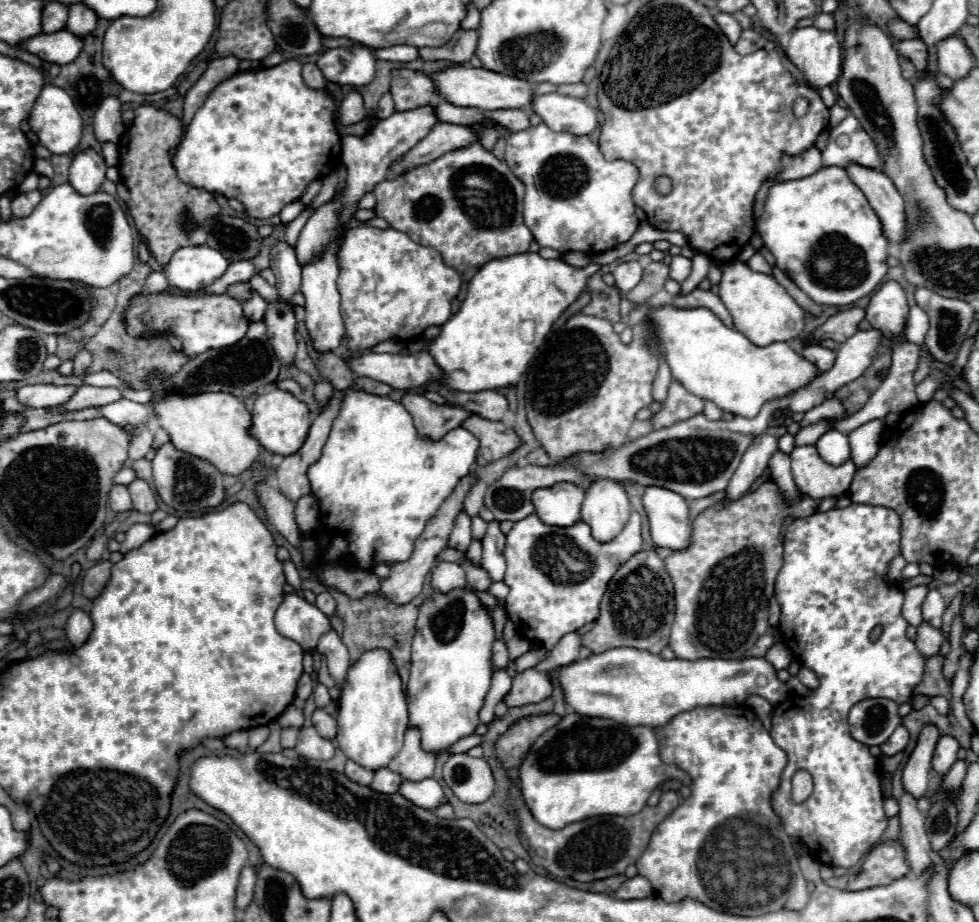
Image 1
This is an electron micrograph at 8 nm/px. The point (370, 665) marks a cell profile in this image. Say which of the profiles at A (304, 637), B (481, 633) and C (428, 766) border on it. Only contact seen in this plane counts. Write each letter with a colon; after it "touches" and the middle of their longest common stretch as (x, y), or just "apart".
A: apart
B: touches (407, 708)
C: touches (400, 748)

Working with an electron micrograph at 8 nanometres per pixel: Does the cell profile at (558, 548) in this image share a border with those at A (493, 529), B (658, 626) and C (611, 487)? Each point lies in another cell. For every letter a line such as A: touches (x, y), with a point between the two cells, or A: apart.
A: touches (504, 556)
B: touches (608, 584)
C: touches (609, 539)

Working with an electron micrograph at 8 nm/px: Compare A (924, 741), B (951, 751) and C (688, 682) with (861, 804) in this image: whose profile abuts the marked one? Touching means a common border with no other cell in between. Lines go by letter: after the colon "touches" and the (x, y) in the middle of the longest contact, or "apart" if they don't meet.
A: apart
B: apart
C: touches (782, 700)

